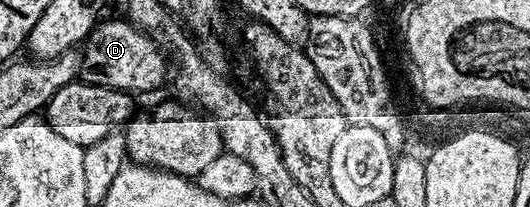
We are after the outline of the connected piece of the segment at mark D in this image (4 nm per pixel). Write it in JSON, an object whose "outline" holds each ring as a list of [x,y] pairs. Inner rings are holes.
{"outline":[[[118,19],[96,24],[82,45],[79,62],[82,83],[105,86],[128,94],[151,92],[161,87],[163,79],[169,76],[169,60],[163,57],[164,49],[155,37],[136,28],[130,20]]]}

